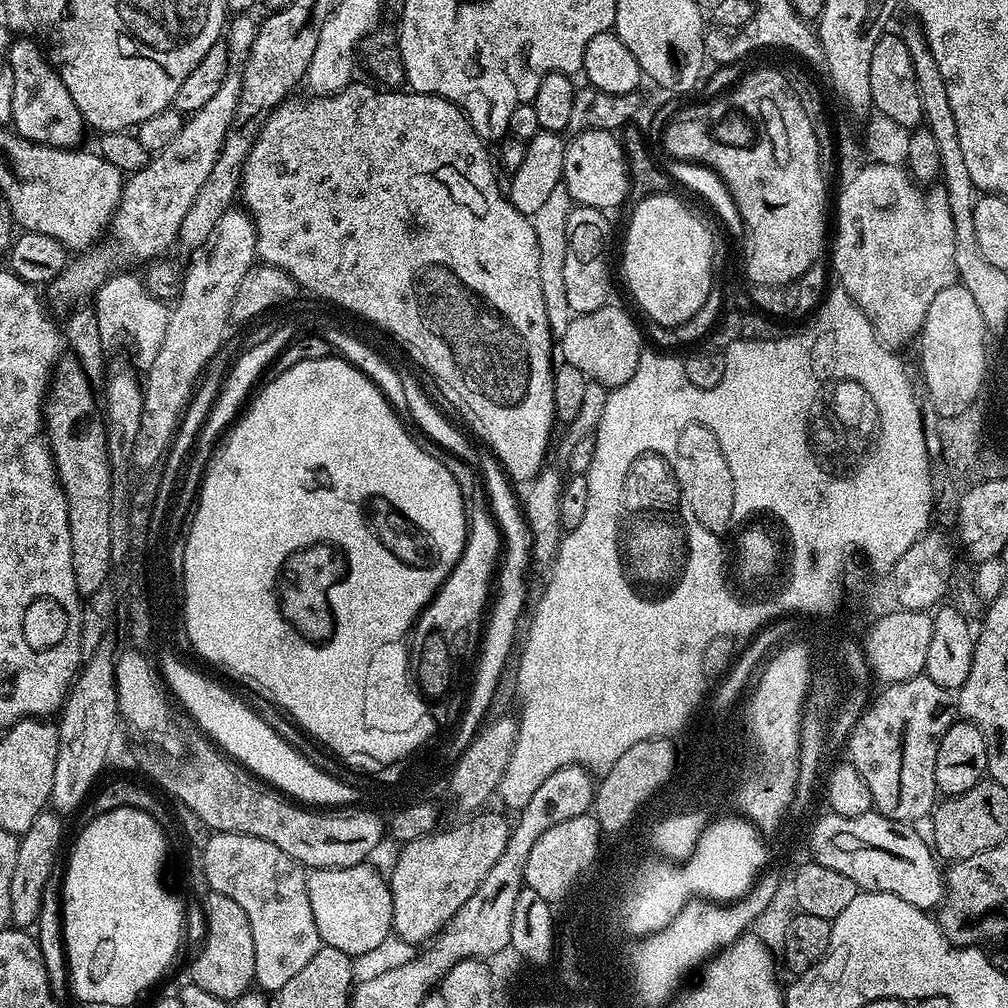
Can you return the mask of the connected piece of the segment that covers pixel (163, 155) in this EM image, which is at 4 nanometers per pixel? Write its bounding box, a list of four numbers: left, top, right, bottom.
[47,74,240,309]

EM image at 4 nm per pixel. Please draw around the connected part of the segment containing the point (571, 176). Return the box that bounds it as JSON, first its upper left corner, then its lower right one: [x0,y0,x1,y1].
[562,128,629,210]

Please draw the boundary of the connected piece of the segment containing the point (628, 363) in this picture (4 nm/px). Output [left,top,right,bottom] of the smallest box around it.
[558,302,646,390]

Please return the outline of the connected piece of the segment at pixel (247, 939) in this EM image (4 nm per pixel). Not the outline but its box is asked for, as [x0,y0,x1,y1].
[191,891,254,1002]

